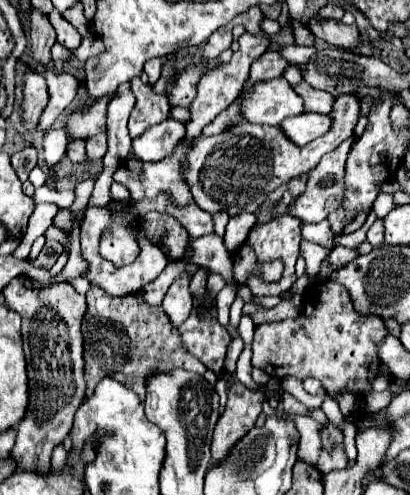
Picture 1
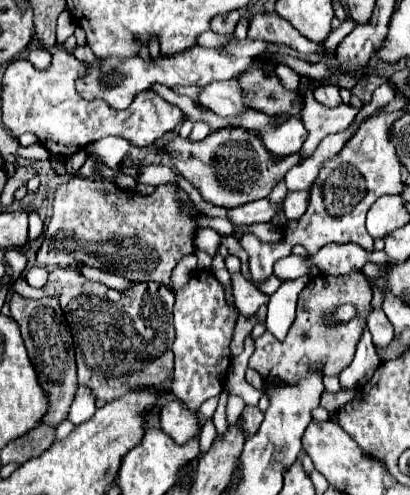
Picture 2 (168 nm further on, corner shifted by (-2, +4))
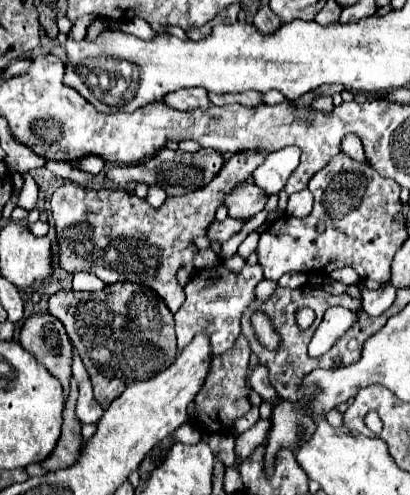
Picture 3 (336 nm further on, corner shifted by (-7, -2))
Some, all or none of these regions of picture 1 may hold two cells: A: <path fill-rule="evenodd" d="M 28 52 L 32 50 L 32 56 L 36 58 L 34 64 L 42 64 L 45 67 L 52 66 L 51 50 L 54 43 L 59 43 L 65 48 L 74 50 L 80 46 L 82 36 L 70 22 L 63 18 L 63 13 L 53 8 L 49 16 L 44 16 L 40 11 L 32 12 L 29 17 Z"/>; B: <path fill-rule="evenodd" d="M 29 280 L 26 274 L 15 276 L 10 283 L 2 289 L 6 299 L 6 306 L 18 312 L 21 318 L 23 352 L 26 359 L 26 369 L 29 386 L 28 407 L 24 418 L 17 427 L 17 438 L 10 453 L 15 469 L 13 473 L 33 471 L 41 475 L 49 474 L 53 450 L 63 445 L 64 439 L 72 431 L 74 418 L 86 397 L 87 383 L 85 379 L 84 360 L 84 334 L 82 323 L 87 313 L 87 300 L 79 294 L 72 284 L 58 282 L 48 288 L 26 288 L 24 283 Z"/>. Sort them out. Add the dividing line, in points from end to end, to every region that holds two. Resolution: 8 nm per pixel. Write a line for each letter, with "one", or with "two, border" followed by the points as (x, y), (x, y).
A: two, border (47, 16), (53, 29), (57, 42)
B: one

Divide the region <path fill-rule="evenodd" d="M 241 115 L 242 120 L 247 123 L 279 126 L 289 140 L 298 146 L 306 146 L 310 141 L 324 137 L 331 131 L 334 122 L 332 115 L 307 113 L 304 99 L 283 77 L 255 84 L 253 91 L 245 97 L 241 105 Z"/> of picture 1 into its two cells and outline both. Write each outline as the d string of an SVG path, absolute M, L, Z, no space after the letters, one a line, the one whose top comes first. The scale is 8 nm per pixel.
M283 77L255 84L241 105L242 120L273 127L305 112L304 99Z
M307 113L293 116L279 124L289 140L298 146L306 146L310 141L324 137L333 126L332 115Z

